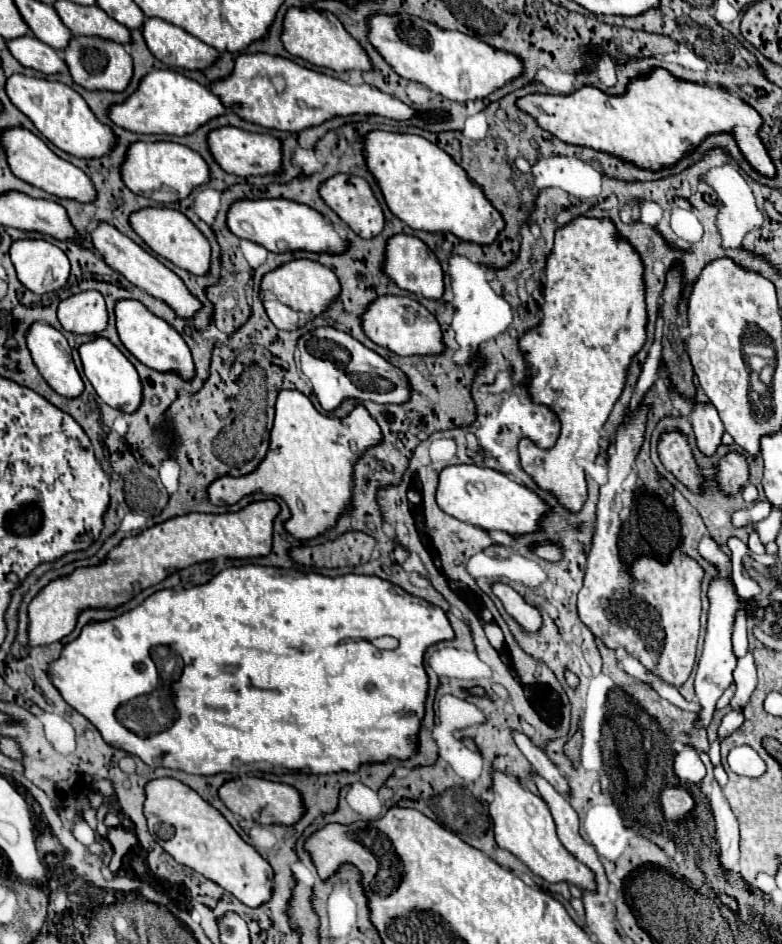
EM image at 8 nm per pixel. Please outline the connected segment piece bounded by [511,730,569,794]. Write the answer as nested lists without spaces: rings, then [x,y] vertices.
[[[511,730],[511,736],[513,736],[517,748],[523,752],[523,756],[531,762],[531,766],[533,766],[557,792],[567,794],[567,790],[569,790],[567,780],[559,774],[559,770],[557,770],[555,764],[547,758],[547,754],[545,754],[541,748],[537,748],[537,746],[533,744],[533,740],[531,740],[529,736],[525,736],[523,732]]]

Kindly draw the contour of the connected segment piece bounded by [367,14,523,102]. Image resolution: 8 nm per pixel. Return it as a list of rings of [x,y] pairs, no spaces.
[[[373,14],[373,16],[369,16],[367,18],[367,40],[375,46],[375,50],[383,56],[383,60],[401,78],[421,82],[421,84],[429,86],[433,92],[437,92],[449,100],[457,100],[457,102],[485,98],[499,86],[503,86],[509,80],[513,80],[515,76],[519,76],[523,70],[523,64],[519,62],[517,56],[499,52],[499,50],[487,46],[485,42],[481,42],[473,36],[467,36],[463,32],[439,30],[439,26],[427,22],[419,16],[413,16],[413,14]]]

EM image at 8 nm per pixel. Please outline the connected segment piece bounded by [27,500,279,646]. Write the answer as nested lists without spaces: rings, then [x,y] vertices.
[[[275,500],[251,502],[239,512],[225,514],[183,514],[169,518],[143,530],[137,536],[127,536],[117,544],[107,558],[97,566],[75,568],[69,576],[51,580],[29,604],[29,646],[51,644],[67,636],[77,622],[77,614],[83,608],[109,606],[115,608],[175,570],[187,568],[197,562],[225,558],[259,558],[271,552],[273,518],[279,514]]]

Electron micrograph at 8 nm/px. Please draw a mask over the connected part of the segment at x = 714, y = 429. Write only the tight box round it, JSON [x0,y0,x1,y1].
[689,400,725,456]

